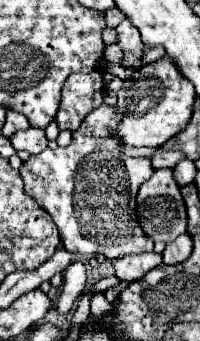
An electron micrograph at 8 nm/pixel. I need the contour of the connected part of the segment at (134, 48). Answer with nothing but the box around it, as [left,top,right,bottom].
[117,20,143,66]

